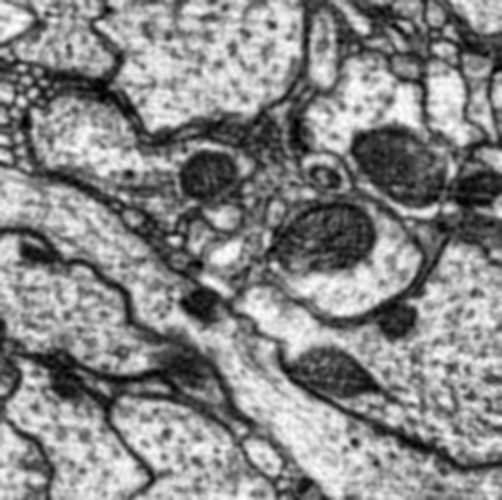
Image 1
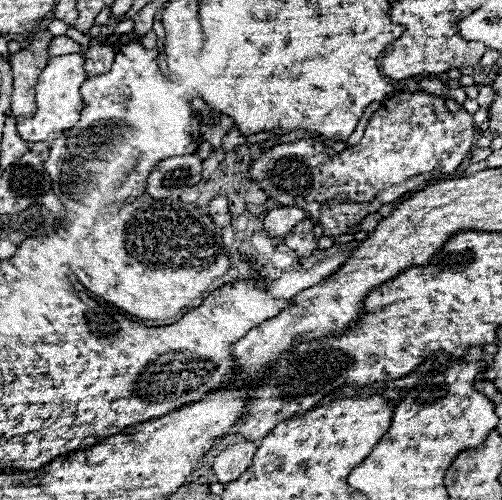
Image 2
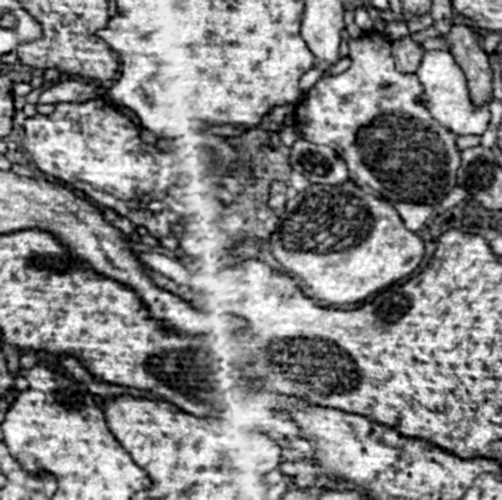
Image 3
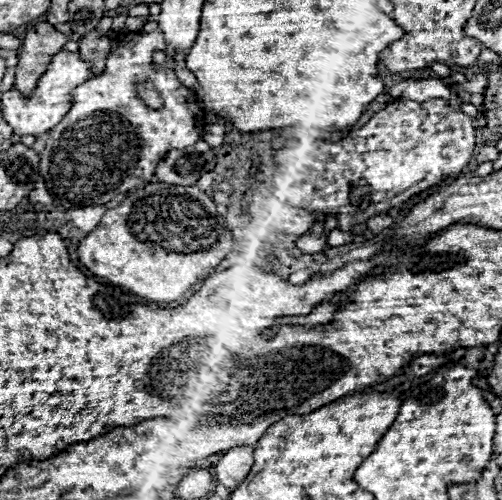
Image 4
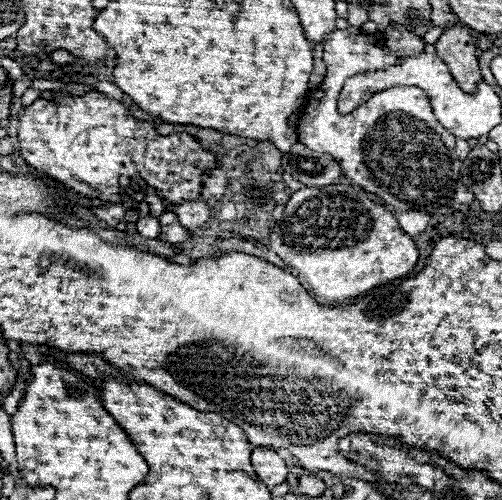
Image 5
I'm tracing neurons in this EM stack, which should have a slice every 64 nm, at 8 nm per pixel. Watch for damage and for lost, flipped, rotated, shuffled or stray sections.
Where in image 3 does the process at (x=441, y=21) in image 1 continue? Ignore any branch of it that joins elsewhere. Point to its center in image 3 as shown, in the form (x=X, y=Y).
(x=442, y=7)

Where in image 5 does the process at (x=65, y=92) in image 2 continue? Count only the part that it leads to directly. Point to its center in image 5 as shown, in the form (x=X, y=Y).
(x=471, y=115)

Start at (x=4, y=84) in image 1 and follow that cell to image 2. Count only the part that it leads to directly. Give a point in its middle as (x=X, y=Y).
(x=486, y=95)

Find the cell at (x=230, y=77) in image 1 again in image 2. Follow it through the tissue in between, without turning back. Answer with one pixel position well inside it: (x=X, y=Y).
(x=287, y=37)

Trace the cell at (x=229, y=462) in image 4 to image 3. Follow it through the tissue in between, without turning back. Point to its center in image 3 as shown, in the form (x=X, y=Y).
(x=257, y=450)

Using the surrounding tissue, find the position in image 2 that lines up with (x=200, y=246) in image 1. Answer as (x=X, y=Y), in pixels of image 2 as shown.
(x=297, y=250)

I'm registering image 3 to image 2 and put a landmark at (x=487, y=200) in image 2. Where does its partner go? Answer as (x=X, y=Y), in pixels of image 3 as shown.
(x=12, y=204)

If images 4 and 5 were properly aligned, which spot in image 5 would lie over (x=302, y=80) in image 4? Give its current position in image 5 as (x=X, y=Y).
(x=198, y=82)

